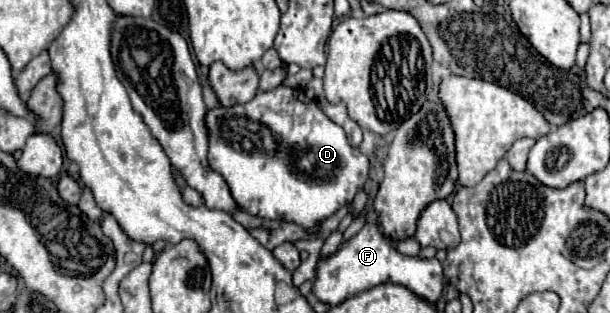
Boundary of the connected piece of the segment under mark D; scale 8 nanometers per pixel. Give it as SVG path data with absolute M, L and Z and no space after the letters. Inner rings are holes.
M280 85L272 91L258 93L246 105L216 107L208 111L206 123L210 133L208 163L226 179L234 201L244 213L312 227L352 201L358 187L368 179L368 157L348 143L344 129L332 123L302 89Z

